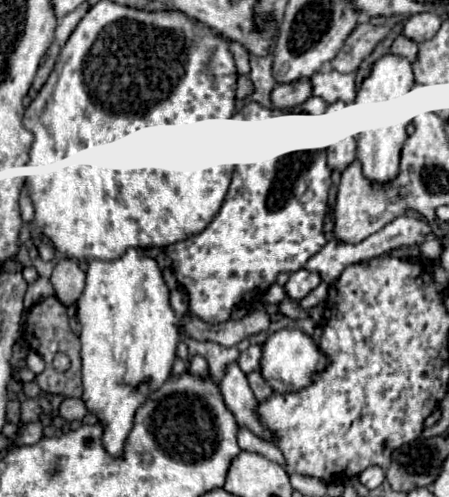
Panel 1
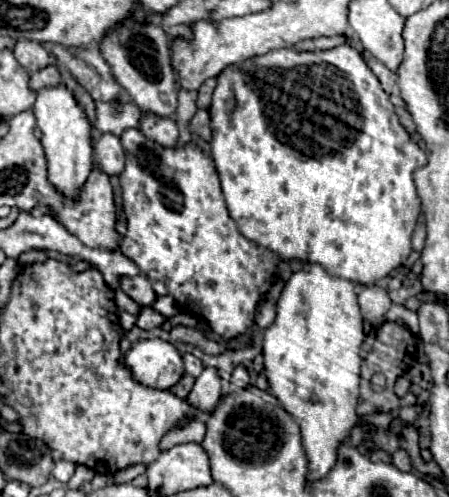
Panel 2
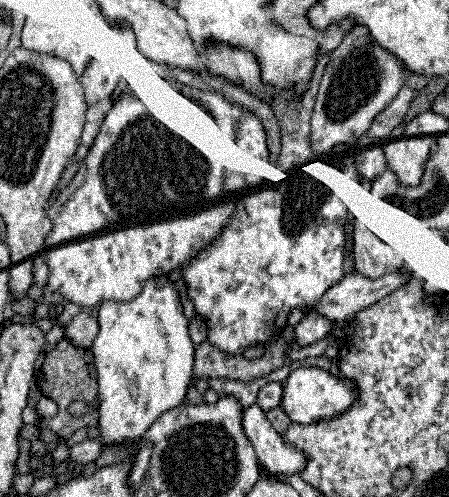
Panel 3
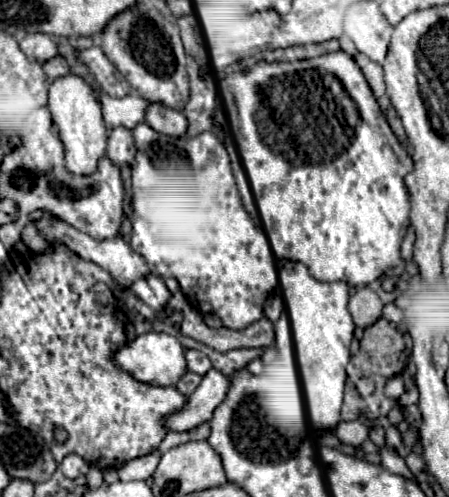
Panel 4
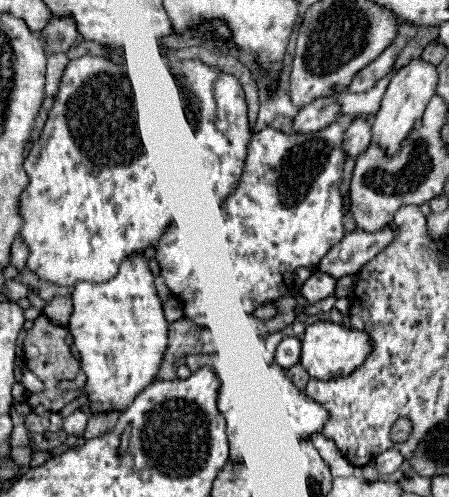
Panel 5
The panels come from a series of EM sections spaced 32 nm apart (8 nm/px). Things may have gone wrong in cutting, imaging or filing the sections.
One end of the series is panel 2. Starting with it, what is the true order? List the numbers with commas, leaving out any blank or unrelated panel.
2, 1, 4, 3, 5

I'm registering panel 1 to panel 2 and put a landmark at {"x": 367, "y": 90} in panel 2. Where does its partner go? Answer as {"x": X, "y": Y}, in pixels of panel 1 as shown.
{"x": 81, "y": 42}

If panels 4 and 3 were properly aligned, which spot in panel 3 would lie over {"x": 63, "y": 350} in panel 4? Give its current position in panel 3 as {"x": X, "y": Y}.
{"x": 397, "y": 392}

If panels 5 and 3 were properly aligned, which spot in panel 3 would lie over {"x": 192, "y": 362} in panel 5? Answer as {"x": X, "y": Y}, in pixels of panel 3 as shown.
{"x": 218, "y": 385}

